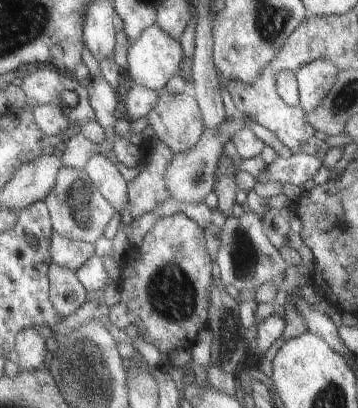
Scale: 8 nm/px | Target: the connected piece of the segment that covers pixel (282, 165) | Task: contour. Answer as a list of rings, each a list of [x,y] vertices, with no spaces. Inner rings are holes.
[[[301,152],[292,155],[290,158],[279,156],[267,169],[271,181],[301,186],[307,180],[313,179],[313,176],[321,170],[323,165],[325,162],[322,160],[321,154],[313,156]]]

